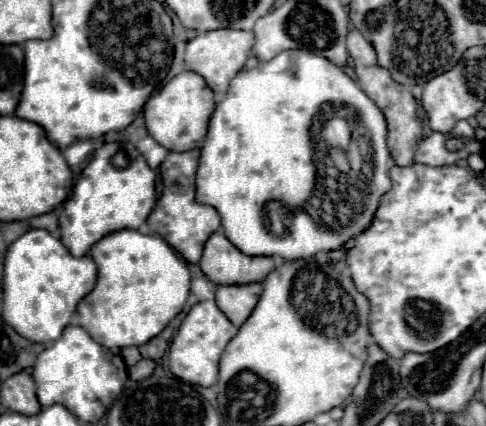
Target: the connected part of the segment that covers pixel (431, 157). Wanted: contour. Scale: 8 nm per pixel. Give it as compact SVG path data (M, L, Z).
M433 132L429 138L421 140L419 152L415 154L415 160L427 166L451 166L457 160L457 154L445 150L447 136L441 132Z

